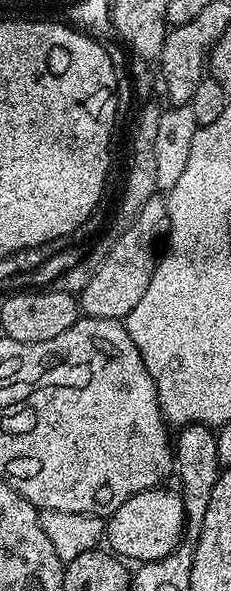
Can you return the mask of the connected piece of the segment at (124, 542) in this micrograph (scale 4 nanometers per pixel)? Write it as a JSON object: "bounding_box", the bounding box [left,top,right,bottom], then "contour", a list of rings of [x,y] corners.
{"bounding_box":[107,486,185,564],"contour":[[[168,486],[152,487],[143,493],[135,493],[107,519],[108,550],[122,560],[137,559],[138,564],[150,563],[167,557],[185,534],[185,510],[180,494],[168,491]]]}

